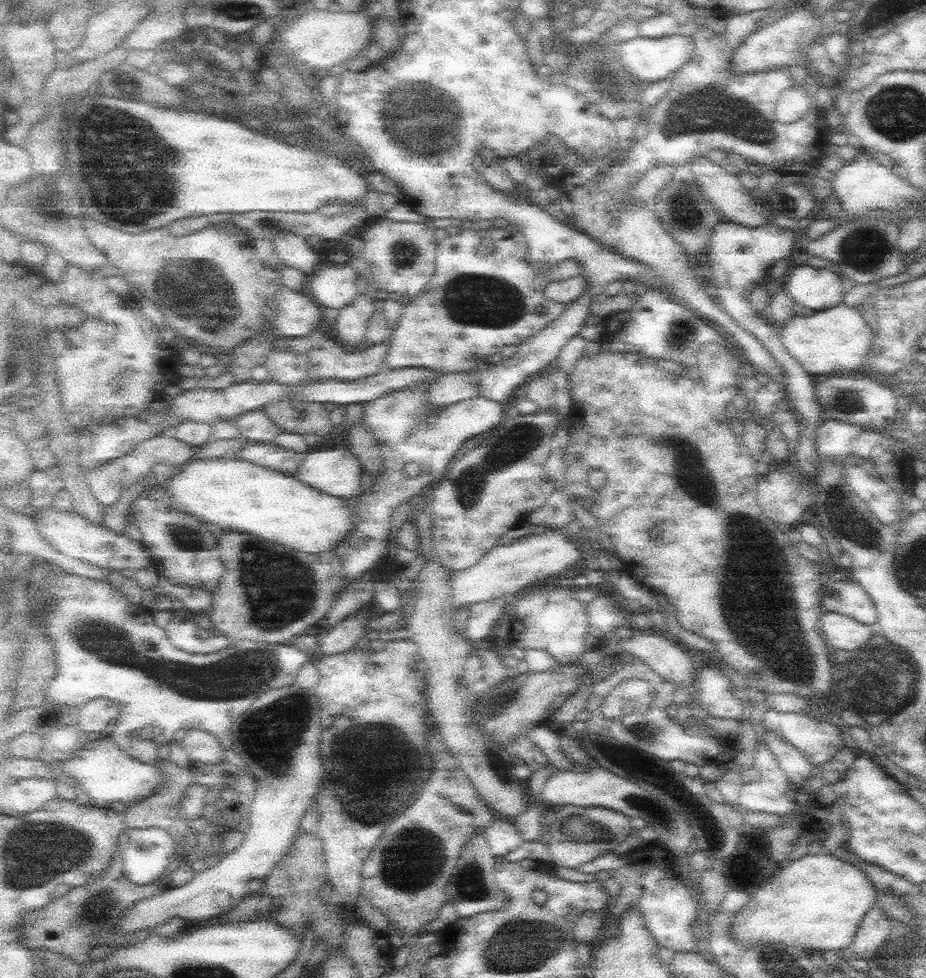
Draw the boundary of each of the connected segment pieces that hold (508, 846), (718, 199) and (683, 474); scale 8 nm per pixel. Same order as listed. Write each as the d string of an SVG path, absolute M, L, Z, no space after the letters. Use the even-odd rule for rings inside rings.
M496 815L492 824L485 830L488 844L497 859L501 859L524 843L513 820Z
M709 155L694 157L689 167L698 180L698 184L702 186L704 194L708 196L708 200L713 204L713 208L718 210L725 217L725 220L755 230L758 230L759 226L770 222L768 218L772 217L773 212L767 207L766 201L760 203L760 200L754 199L753 193L744 188L739 175L728 172L724 167L710 159Z
M714 343L711 346L705 346L699 352L699 366L700 366L700 374L702 374L702 378L704 380L682 380L682 382L678 382L678 376L674 374L674 372L666 372L666 370L662 370L660 366L658 366L658 360L654 360L652 357L644 357L640 355L638 352L611 352L608 351L606 354L597 354L597 355L588 355L583 354L576 364L574 365L574 369L569 376L569 380L564 383L565 386L568 387L571 398L572 398L572 409L567 417L568 422L571 424L570 431L570 439L571 444L568 444L567 448L563 449L563 460L564 465L566 466L565 473L565 486L566 492L573 497L576 502L580 502L582 506L588 506L590 509L590 513L597 518L597 522L600 526L601 530L604 530L608 535L610 535L610 539L612 541L613 547L613 555L619 558L626 566L626 573L629 574L632 578L638 581L645 588L654 588L654 590L660 590L672 604L674 604L674 608L676 608L677 621L683 626L684 629L690 630L693 634L698 634L699 636L704 637L705 639L711 640L715 646L717 651L717 660L726 667L731 667L736 670L740 676L743 678L750 678L753 685L763 693L772 693L772 694L796 694L798 696L814 696L814 698L809 698L810 700L816 700L820 702L824 702L824 696L828 696L830 694L830 690L832 690L832 686L834 686L835 680L832 680L834 676L832 676L832 672L830 670L834 670L832 668L832 664L830 664L830 654L828 654L828 650L830 647L828 646L828 642L824 640L824 636L822 636L822 624L821 620L824 614L824 610L821 604L821 591L824 588L825 580L822 573L822 563L820 561L813 563L809 561L804 556L799 554L797 550L797 546L790 542L789 534L786 532L782 532L780 530L780 526L776 526L776 522L772 519L769 519L761 509L759 502L757 500L757 485L760 482L761 477L756 474L755 466L756 460L750 453L750 450L746 447L746 444L743 442L744 431L735 430L731 426L730 419L726 417L726 406L731 403L731 400L737 396L738 390L742 387L744 383L743 378L743 368L739 358L736 358L735 354L731 352L729 347L722 346L720 343ZM600 470L606 473L608 476L608 482L601 489L592 489L588 483L588 475L591 471ZM654 528L660 528L660 540L658 538L652 538L652 532L650 530L654 530Z

